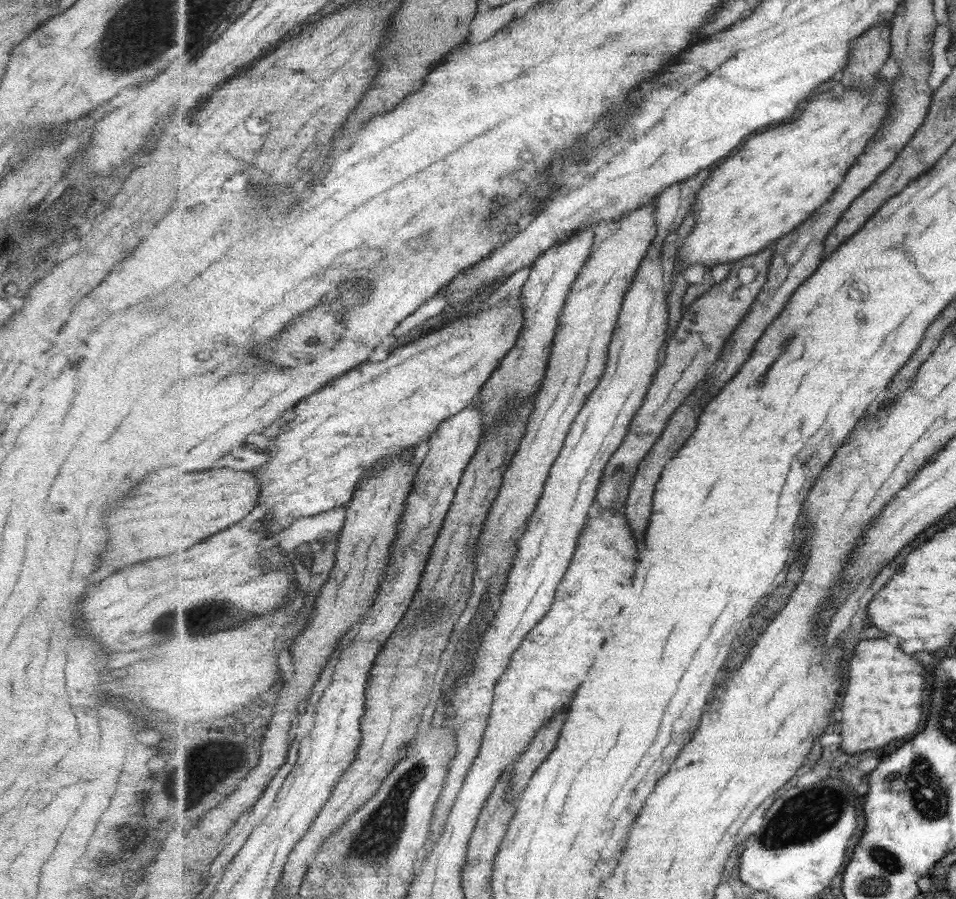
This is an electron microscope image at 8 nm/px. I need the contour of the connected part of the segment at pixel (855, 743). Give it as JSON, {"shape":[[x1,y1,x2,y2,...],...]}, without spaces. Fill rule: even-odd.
{"shape":[[861,640,857,643,855,654,849,658,849,672,847,672,847,686,843,694,843,720,840,735,842,736,841,746,849,754,859,754,891,744,893,740,905,740,909,736,915,736,925,726,925,708,923,708,923,696,927,688,925,670,921,664,899,650,900,645,891,644,895,640]]}

